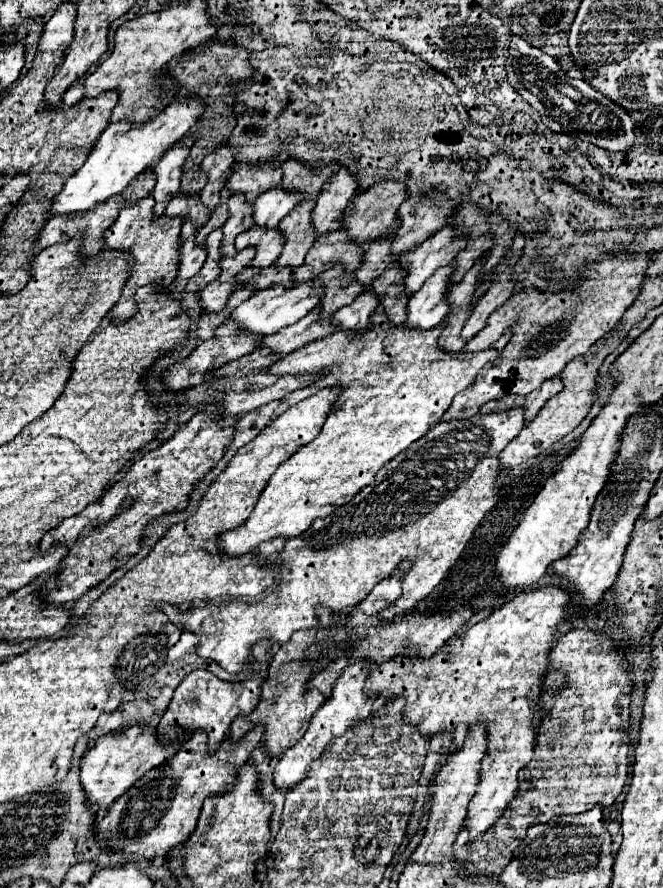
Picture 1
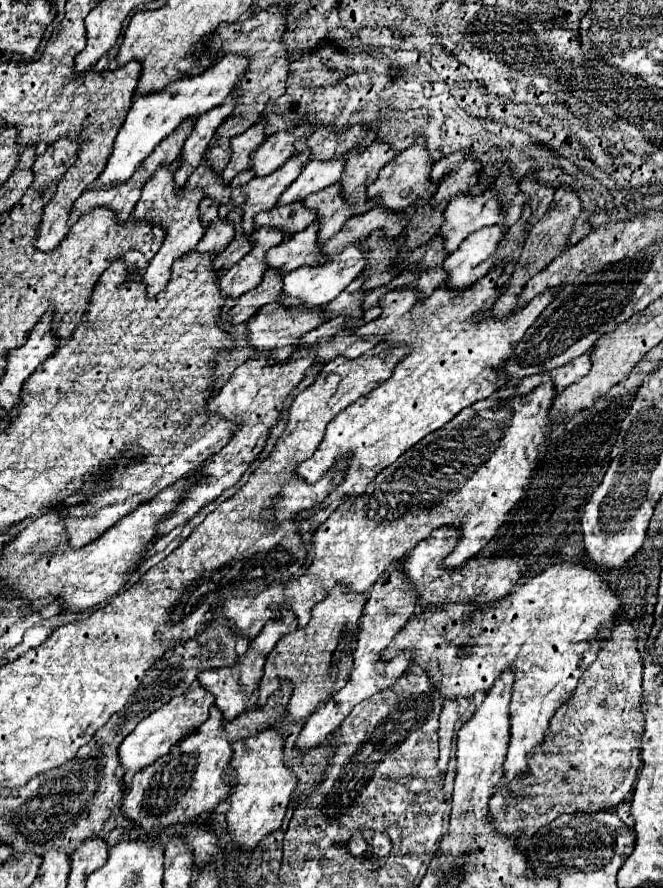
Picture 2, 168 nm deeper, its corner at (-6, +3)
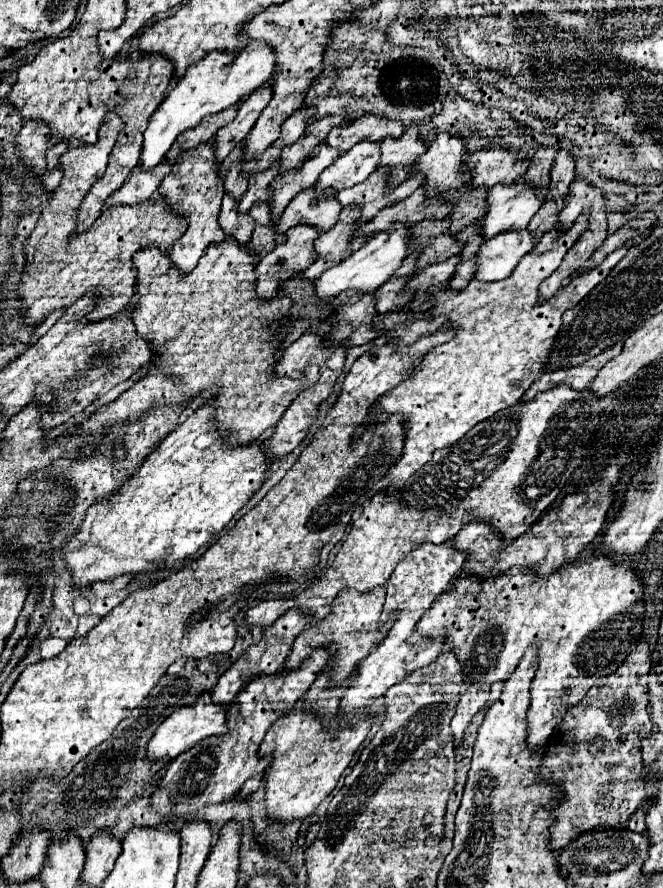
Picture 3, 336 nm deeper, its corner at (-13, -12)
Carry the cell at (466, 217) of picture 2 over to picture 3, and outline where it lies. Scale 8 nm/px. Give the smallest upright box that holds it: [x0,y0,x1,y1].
[480,178,548,240]

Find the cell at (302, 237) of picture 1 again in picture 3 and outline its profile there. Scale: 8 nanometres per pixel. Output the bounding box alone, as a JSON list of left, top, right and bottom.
[334,168,422,226]

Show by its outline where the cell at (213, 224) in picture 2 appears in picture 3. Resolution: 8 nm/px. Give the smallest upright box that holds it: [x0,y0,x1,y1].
[218,194,256,246]

